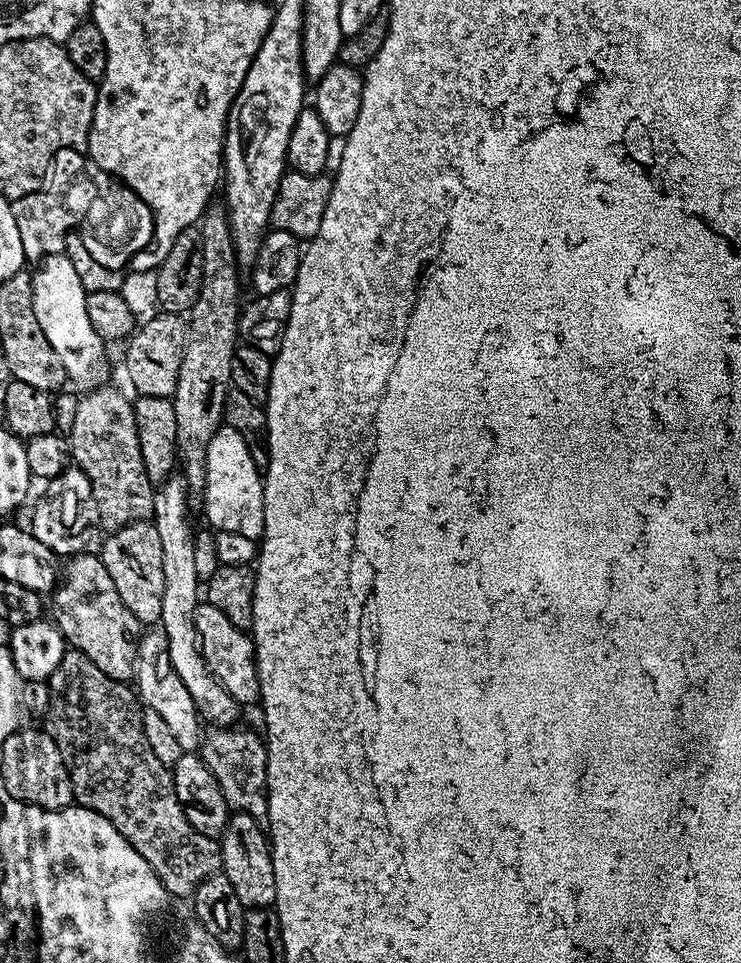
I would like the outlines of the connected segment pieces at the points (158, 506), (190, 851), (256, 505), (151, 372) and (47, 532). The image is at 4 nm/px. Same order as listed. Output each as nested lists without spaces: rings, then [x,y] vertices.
[[[172,474],[155,489],[152,498],[151,523],[156,525],[158,539],[162,542],[163,594],[160,628],[167,638],[170,660],[175,673],[190,692],[199,712],[199,717],[215,727],[231,727],[239,720],[241,705],[212,676],[204,665],[204,658],[199,653],[199,640],[193,616],[200,603],[197,578],[194,566],[195,542],[194,528],[188,525],[189,490],[183,475]]]
[[[75,650],[65,651],[58,670],[46,681],[48,688],[48,717],[43,727],[48,737],[58,746],[62,762],[68,771],[72,783],[72,799],[81,808],[89,808],[102,818],[106,818],[134,846],[146,862],[150,862],[156,871],[156,877],[164,883],[164,891],[169,897],[191,897],[196,887],[208,876],[221,871],[220,845],[211,836],[204,836],[190,822],[184,813],[184,807],[178,802],[172,785],[172,773],[154,753],[146,742],[142,730],[141,709],[138,707],[138,696],[127,683],[110,678],[98,670],[96,663],[86,654]]]
[[[221,426],[210,438],[210,446],[206,450],[206,486],[202,503],[204,503],[204,512],[208,515],[208,520],[216,532],[233,532],[234,534],[246,534],[246,538],[259,541],[264,535],[264,526],[266,523],[266,509],[264,507],[264,481],[262,479],[261,469],[254,462],[242,434],[238,430]]]
[[[175,312],[153,314],[133,331],[127,341],[128,353],[124,360],[128,363],[128,380],[139,395],[171,397],[175,392],[178,370],[182,366],[185,331],[185,321]]]
[[[69,466],[57,477],[49,479],[43,486],[44,493],[32,512],[32,524],[30,531],[36,536],[38,542],[42,542],[60,558],[71,558],[83,553],[84,548],[91,538],[92,532],[88,529],[88,516],[90,520],[90,505],[92,504],[92,487],[90,478],[82,469]]]

